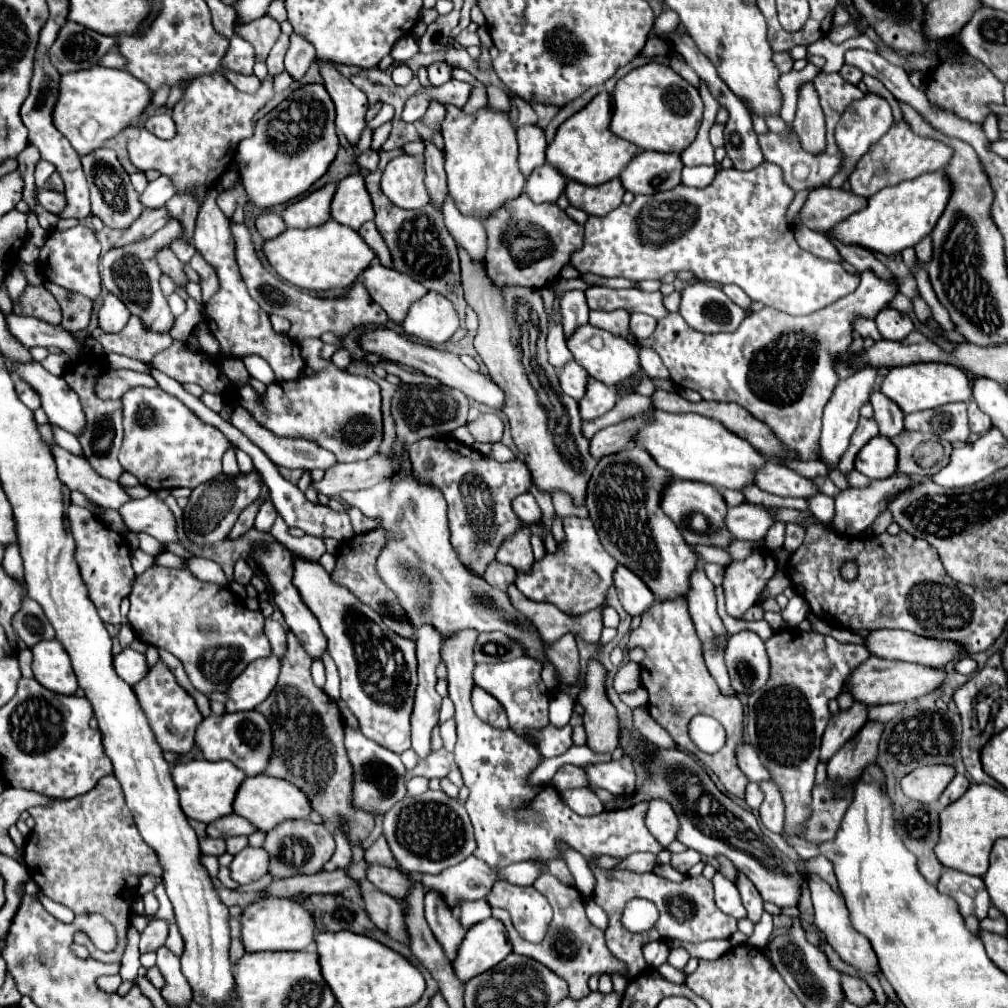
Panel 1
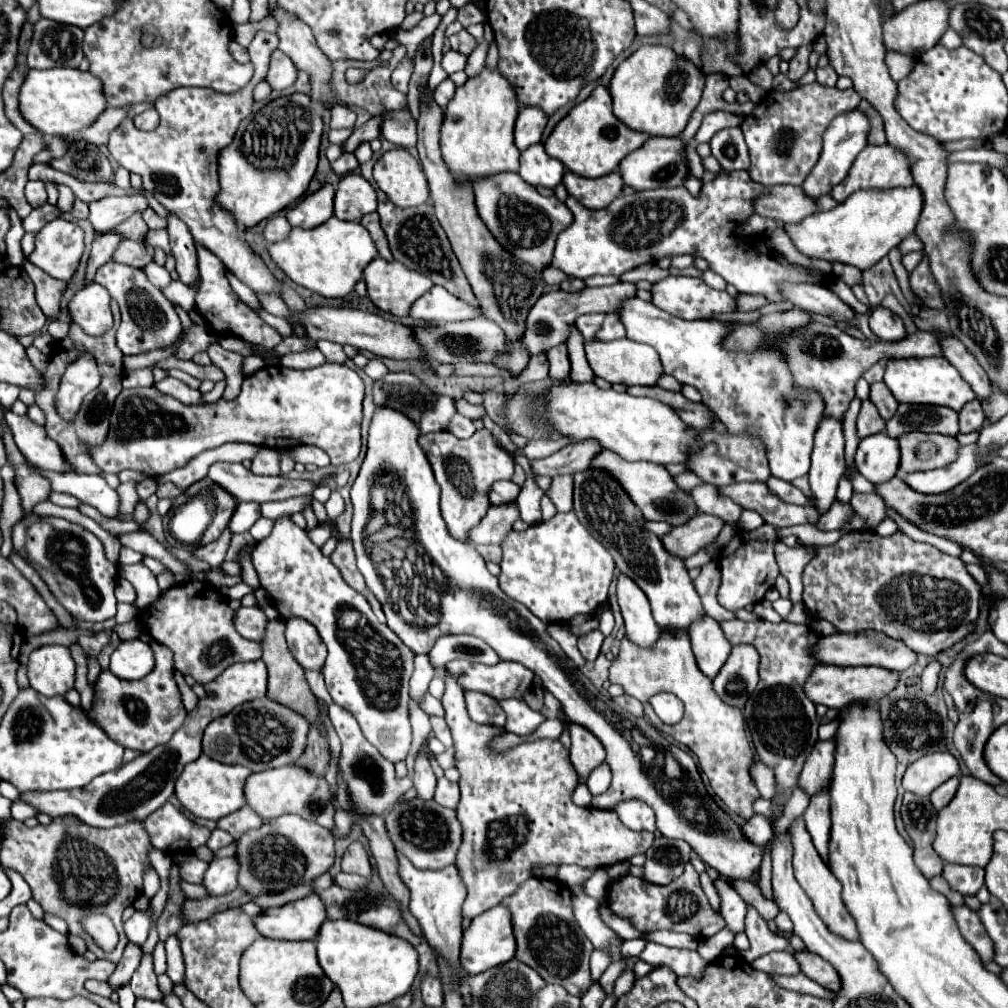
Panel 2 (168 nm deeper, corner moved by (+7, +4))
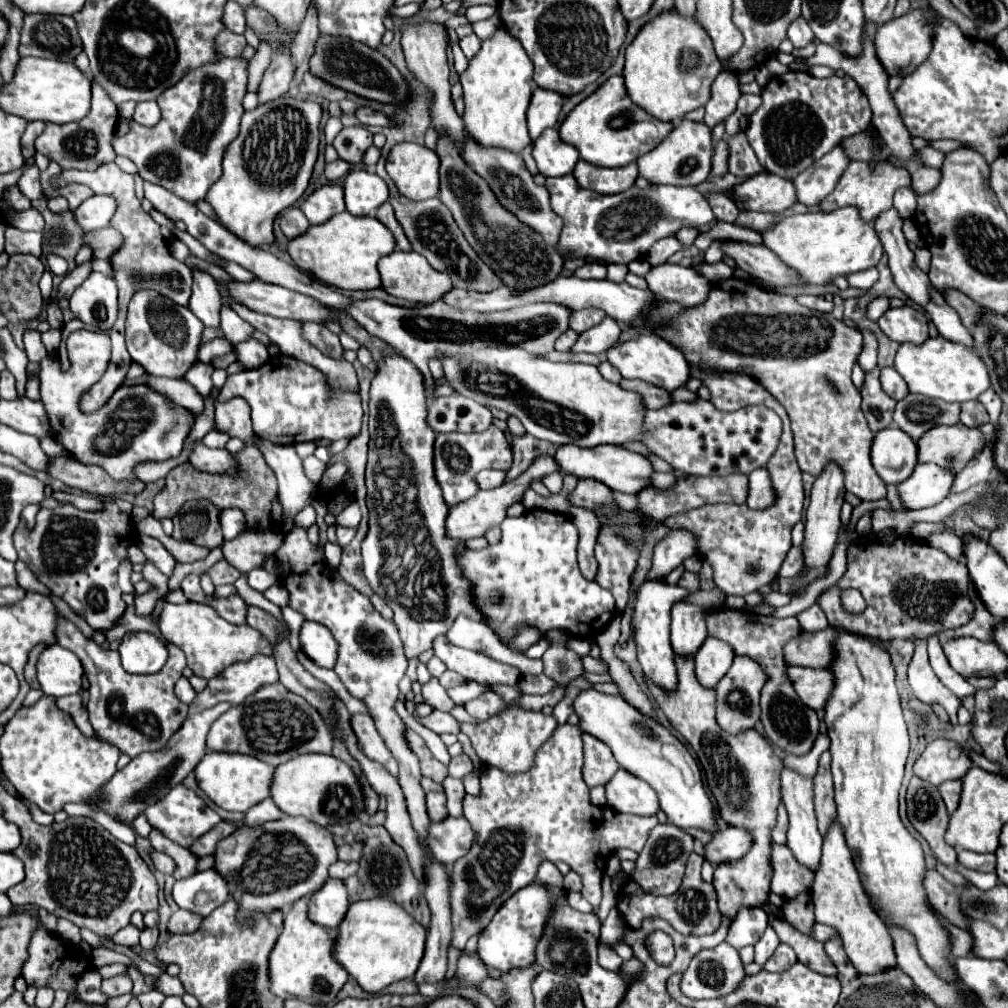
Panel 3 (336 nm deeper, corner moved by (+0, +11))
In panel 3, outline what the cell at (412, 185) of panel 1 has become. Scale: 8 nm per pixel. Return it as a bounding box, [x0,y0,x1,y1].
[386,142,438,200]

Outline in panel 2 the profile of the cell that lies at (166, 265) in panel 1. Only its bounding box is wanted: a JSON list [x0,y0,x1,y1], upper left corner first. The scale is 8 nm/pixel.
[111,239,153,269]

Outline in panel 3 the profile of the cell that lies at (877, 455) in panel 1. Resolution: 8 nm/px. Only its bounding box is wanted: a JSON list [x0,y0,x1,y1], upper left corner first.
[870,428,916,484]

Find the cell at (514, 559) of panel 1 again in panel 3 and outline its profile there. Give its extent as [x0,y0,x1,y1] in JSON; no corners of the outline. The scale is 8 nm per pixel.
[446,454,560,540]

